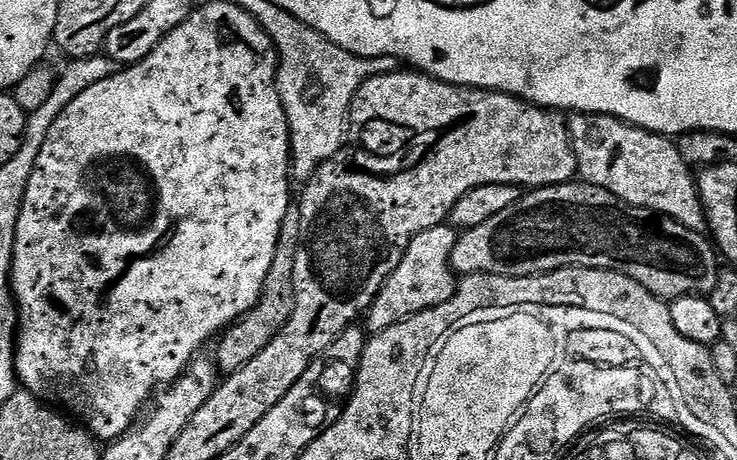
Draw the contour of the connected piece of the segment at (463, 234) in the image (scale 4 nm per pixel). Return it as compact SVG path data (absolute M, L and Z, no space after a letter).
M583 182L537 188L521 195L514 206L494 214L494 218L482 222L482 226L461 231L452 251L452 271L461 277L479 272L499 276L537 276L563 268L601 268L634 278L634 282L646 286L646 290L665 302L674 301L679 296L712 294L720 284L720 264L721 257L704 232L695 232L674 218L622 202L622 198L610 194L610 190Z

